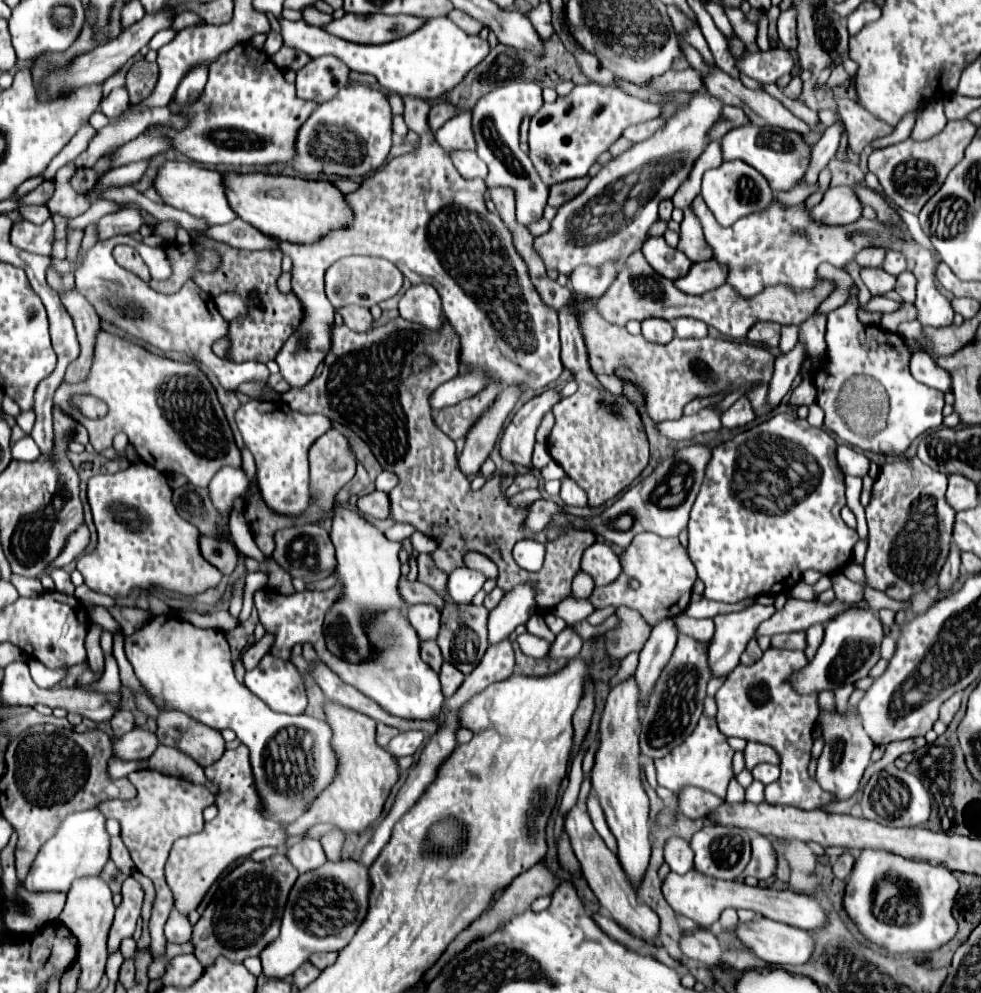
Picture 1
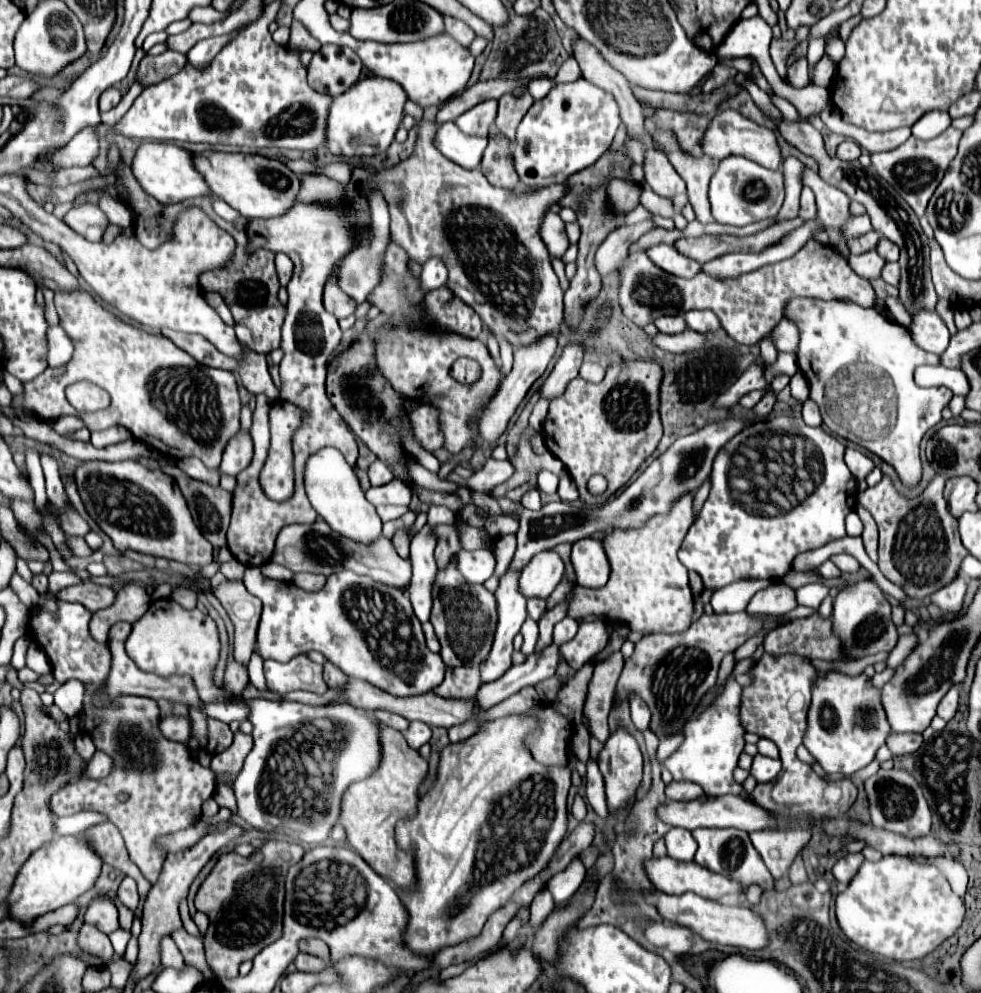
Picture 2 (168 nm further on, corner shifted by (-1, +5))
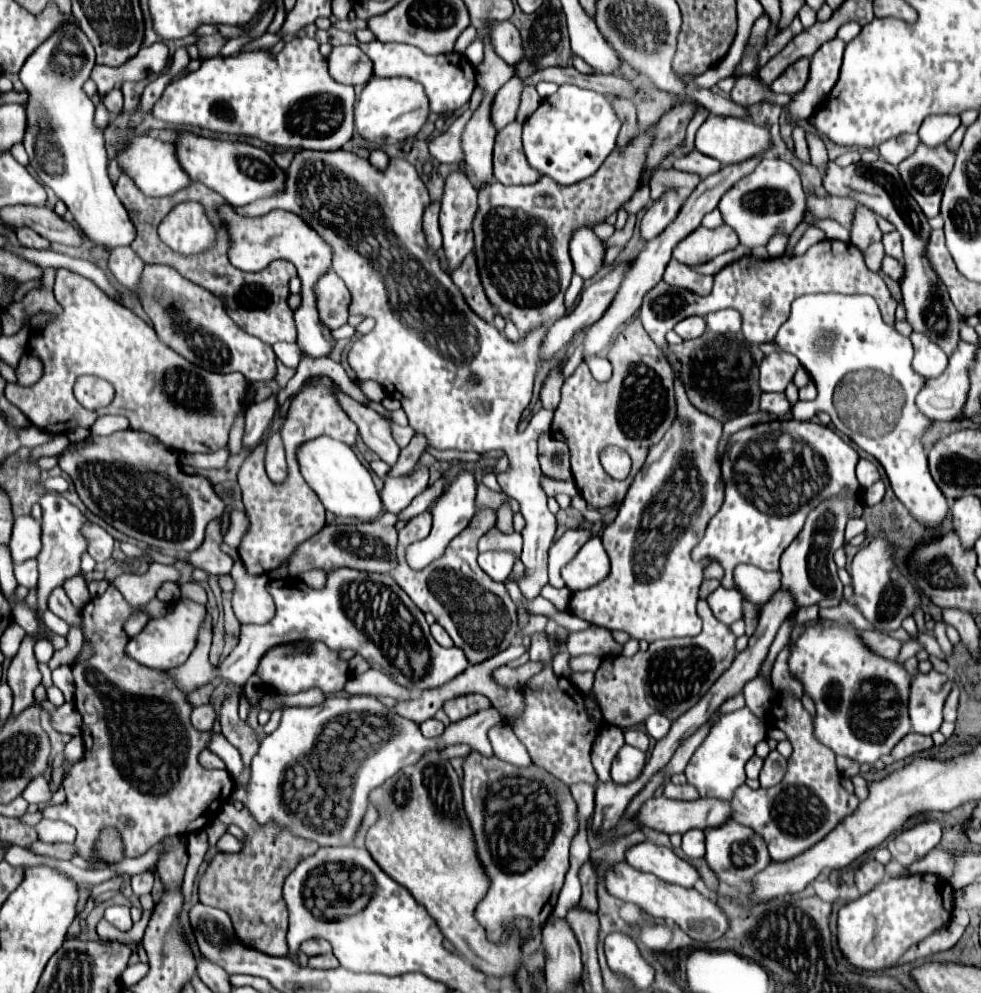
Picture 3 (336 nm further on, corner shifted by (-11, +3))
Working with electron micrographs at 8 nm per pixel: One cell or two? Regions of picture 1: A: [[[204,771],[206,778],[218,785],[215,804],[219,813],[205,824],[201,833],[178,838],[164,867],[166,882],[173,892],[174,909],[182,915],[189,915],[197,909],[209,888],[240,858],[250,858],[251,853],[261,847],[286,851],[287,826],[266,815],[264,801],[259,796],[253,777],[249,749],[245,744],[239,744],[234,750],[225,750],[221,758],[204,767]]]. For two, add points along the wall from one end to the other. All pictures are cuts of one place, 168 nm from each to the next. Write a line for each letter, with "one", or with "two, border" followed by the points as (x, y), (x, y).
A: one

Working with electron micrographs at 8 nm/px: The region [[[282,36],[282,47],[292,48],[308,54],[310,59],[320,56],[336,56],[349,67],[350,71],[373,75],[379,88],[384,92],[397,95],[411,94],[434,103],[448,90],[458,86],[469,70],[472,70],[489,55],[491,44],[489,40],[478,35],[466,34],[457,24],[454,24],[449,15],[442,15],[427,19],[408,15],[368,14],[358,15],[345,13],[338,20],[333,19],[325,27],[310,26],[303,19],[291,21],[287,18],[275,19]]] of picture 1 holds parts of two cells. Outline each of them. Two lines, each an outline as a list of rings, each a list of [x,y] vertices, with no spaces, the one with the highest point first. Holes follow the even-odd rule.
[[[345,13],[338,20],[333,19],[324,30],[332,36],[362,45],[379,45],[391,42],[413,33],[424,24],[424,19],[408,15]]]
[[[442,15],[424,19],[424,24],[417,28],[413,33],[407,34],[397,40],[391,40],[385,44],[379,45],[362,45],[347,42],[337,36],[328,34],[324,27],[310,26],[303,19],[291,21],[287,18],[277,17],[275,19],[280,34],[282,36],[282,47],[292,48],[308,54],[310,59],[319,58],[320,56],[336,56],[349,67],[350,71],[359,72],[367,75],[373,75],[377,80],[379,88],[384,92],[394,93],[397,95],[411,94],[424,100],[434,103],[440,96],[445,95],[448,90],[458,86],[469,70],[472,70],[483,59],[489,55],[491,44],[489,40],[481,38],[478,35],[466,34],[457,24],[454,24],[449,15]]]

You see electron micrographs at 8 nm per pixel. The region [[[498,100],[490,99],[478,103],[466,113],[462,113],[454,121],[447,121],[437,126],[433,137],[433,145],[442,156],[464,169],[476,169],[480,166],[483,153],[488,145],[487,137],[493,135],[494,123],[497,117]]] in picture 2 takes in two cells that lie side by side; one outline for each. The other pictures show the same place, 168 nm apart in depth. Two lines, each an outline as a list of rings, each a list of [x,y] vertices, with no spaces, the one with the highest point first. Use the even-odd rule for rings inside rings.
[[[496,99],[482,101],[457,117],[454,124],[468,135],[487,138],[493,135],[498,105]]]
[[[447,121],[437,126],[433,145],[442,156],[454,164],[464,169],[476,169],[480,166],[488,140],[468,135],[462,132],[454,121]]]

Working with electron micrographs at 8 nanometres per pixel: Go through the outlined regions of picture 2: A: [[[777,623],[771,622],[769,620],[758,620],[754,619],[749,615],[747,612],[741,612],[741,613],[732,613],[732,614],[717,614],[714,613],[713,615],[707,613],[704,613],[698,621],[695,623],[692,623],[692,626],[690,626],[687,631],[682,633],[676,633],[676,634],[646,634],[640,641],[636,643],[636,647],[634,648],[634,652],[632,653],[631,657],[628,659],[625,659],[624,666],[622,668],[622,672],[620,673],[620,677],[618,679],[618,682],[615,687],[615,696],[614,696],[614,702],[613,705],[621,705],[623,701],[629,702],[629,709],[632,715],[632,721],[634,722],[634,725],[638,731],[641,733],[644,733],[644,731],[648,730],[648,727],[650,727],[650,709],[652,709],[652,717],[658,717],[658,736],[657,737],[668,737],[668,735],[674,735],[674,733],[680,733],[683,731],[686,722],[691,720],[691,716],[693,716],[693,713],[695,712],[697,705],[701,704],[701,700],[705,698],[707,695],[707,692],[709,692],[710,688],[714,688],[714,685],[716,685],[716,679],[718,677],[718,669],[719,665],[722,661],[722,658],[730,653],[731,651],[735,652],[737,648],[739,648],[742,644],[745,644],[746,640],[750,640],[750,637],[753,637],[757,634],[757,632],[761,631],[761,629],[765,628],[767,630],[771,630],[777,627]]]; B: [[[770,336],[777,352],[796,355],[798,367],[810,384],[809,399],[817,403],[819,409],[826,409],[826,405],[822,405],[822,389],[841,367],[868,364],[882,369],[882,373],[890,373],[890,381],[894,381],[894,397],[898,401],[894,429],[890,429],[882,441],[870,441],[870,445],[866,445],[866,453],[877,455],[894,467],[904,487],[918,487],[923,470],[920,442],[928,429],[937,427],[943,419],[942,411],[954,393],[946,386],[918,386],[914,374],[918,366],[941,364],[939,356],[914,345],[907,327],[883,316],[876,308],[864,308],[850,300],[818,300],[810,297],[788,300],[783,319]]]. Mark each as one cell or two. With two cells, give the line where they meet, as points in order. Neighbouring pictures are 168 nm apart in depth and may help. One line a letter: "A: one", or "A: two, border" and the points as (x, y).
A: two, border (629, 701), (634, 694), (640, 697), (649, 709)
B: two, border (783, 318), (788, 319), (797, 329), (798, 340), (795, 353)

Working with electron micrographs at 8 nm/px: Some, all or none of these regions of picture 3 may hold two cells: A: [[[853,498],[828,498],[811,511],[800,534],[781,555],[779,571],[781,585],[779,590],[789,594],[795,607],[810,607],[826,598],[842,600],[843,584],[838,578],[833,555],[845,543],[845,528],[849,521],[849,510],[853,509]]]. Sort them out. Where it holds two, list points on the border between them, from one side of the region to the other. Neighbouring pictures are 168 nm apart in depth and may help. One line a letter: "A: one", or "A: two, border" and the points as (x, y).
A: one

